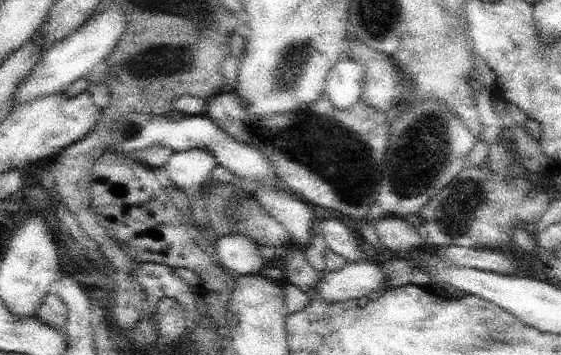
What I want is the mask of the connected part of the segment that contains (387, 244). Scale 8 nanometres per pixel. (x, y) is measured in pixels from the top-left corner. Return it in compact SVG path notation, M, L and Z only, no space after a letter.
M383 215L379 221L373 223L379 243L383 249L391 249L391 251L411 251L417 249L417 245L421 247L421 235L417 233L419 229L409 225L403 217L397 215Z

